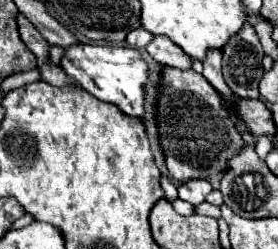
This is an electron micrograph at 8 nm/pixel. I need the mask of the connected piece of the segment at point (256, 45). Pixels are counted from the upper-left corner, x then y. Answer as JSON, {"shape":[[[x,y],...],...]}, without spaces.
{"shape":[[[250,23],[242,27],[238,37],[230,37],[226,49],[222,49],[222,75],[228,87],[238,97],[258,99],[258,81],[262,79],[262,45]]]}

